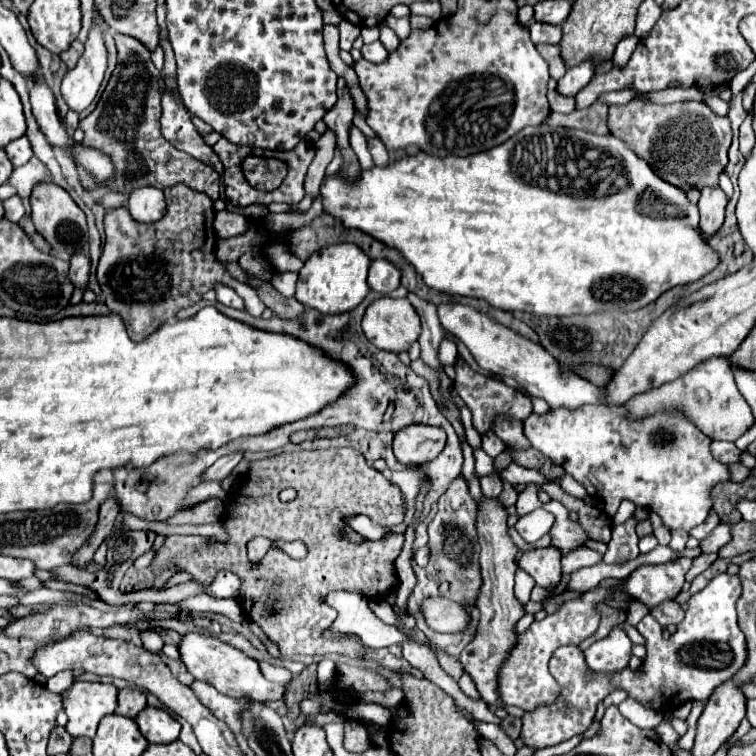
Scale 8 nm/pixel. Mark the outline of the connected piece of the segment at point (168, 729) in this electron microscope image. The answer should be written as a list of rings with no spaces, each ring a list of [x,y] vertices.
[[[147,706],[135,718],[135,722],[139,724],[139,730],[149,740],[149,744],[175,742],[181,732],[181,724],[171,714],[167,714],[167,710],[163,710],[163,708]]]

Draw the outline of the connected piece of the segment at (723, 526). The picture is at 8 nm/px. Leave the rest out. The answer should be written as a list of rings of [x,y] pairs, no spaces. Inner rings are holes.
[[[721,522],[721,524],[711,532],[711,536],[707,536],[707,540],[703,540],[703,542],[699,544],[701,550],[719,552],[719,548],[723,548],[723,546],[731,540],[731,528],[733,528],[731,522]]]

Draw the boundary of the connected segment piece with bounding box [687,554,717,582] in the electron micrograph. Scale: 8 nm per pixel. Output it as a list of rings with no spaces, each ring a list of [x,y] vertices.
[[[699,554],[697,558],[693,558],[693,566],[687,572],[687,582],[691,582],[697,574],[701,574],[703,570],[707,570],[715,560],[717,560],[717,554]]]

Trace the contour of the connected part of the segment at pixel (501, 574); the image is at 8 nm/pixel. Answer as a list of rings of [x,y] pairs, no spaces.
[[[485,498],[479,504],[477,534],[481,544],[481,576],[483,576],[483,586],[477,598],[477,608],[481,616],[479,616],[477,636],[465,646],[459,660],[463,668],[471,674],[483,700],[495,708],[503,708],[501,694],[499,694],[499,674],[503,664],[511,656],[513,648],[517,646],[519,634],[515,632],[515,624],[525,616],[525,606],[513,596],[513,574],[517,570],[517,564],[513,560],[517,548],[507,536],[507,512],[499,500]]]

